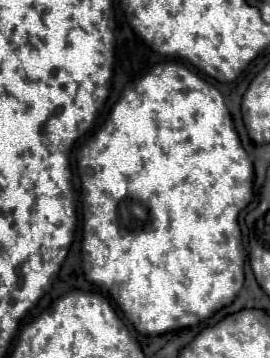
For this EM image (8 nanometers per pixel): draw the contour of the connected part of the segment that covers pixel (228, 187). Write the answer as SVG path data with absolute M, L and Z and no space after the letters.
M174 61L159 63L149 73L139 77L123 90L123 95L115 103L105 125L85 143L77 155L77 169L81 175L81 199L83 199L83 273L85 279L111 295L133 327L143 335L163 335L167 331L193 327L215 311L233 303L239 295L245 275L245 251L241 245L241 229L237 223L239 211L245 209L253 199L254 169L253 161L241 147L239 135L235 133L233 119L225 107L223 95L209 81L201 79L197 73Z

